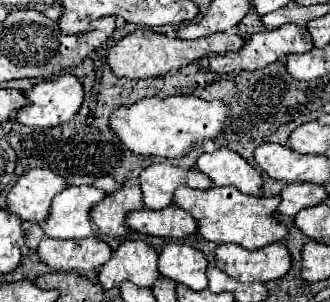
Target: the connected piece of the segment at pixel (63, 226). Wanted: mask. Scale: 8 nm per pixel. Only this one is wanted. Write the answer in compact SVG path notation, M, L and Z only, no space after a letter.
M94 185L68 187L56 195L50 217L44 221L44 233L56 239L82 239L94 233L90 211L108 193Z

